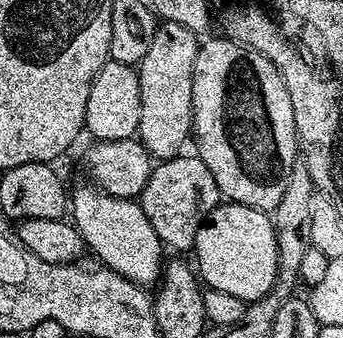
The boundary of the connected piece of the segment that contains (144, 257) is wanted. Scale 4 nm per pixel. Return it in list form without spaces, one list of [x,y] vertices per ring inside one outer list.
[[[88,185],[82,186],[70,197],[70,217],[77,231],[84,237],[87,248],[96,252],[96,257],[100,260],[97,262],[101,266],[113,269],[118,275],[141,287],[155,286],[166,261],[166,249],[150,219],[146,219],[142,207],[135,200],[112,197],[109,193]]]

